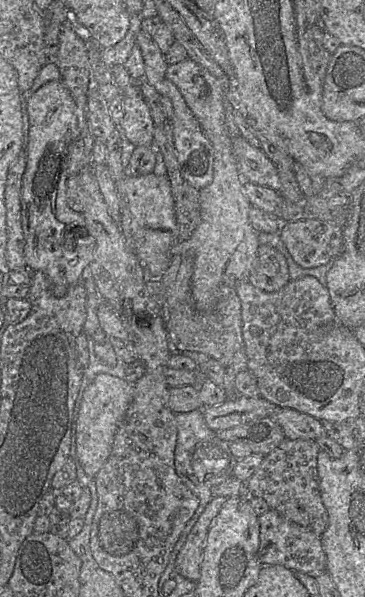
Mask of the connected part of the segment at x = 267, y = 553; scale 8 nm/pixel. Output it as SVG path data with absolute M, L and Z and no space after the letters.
M268 510L258 519L260 525L258 559L262 566L282 565L294 572L303 572L314 577L327 571L321 537L318 537L310 527L291 522L275 510Z

